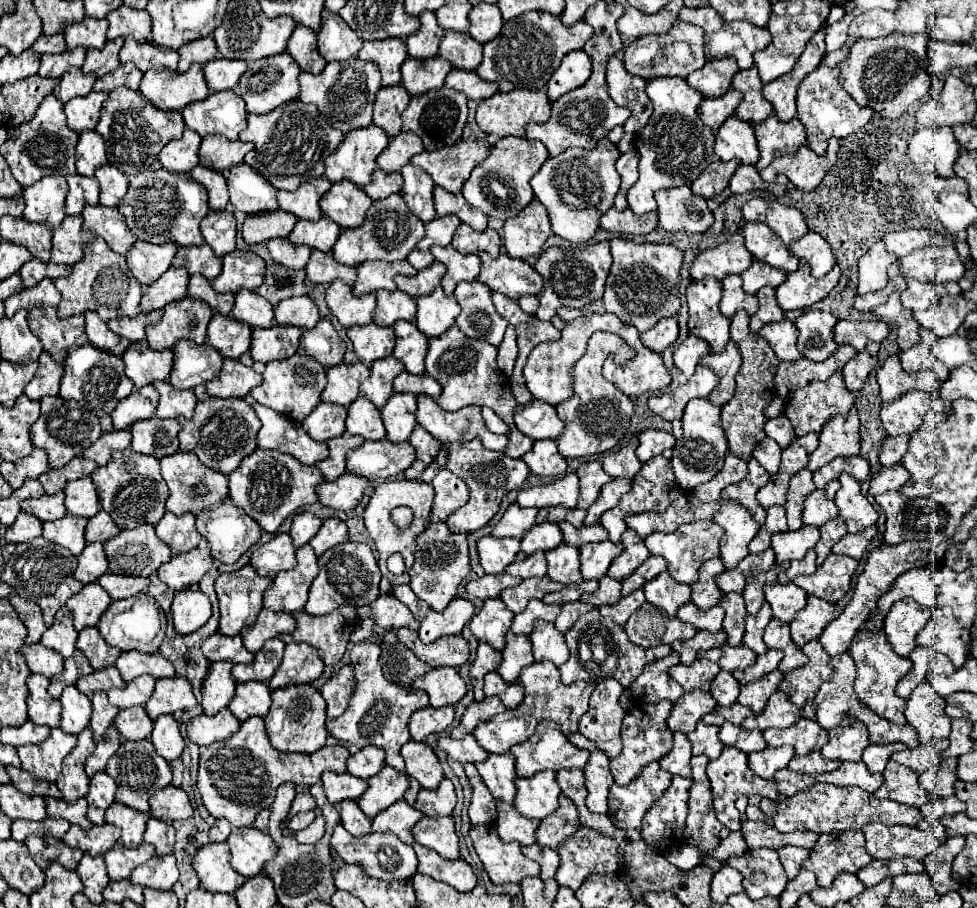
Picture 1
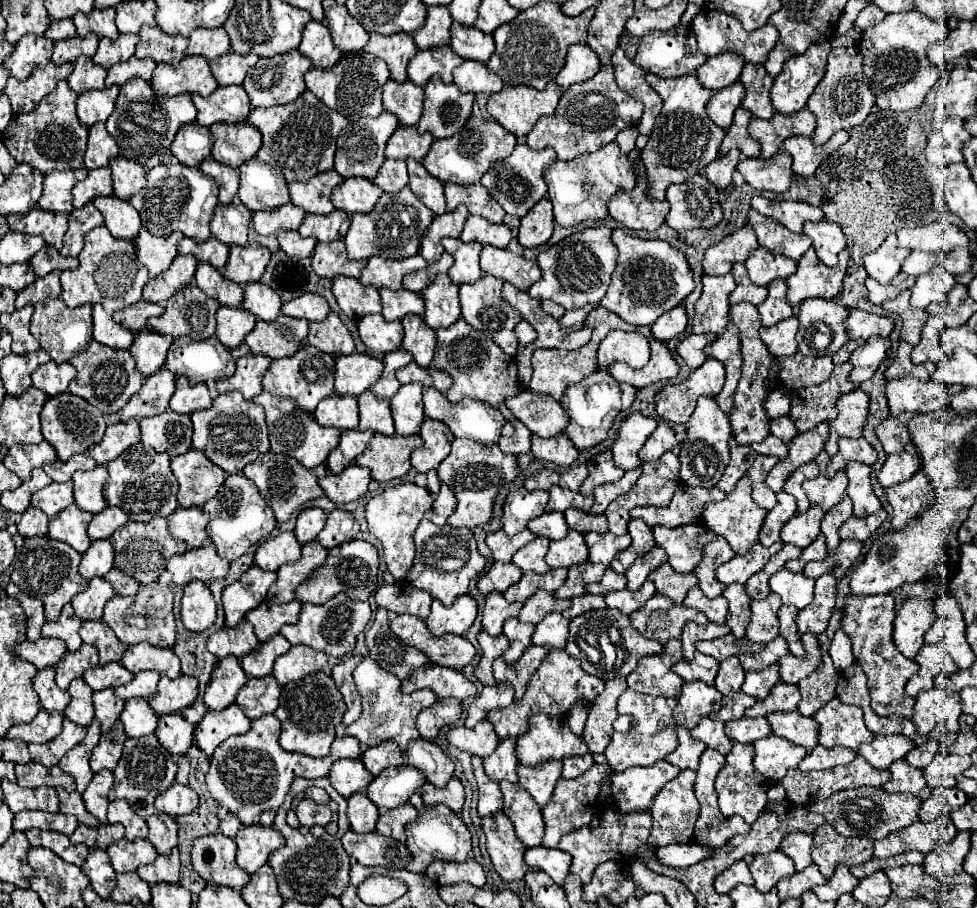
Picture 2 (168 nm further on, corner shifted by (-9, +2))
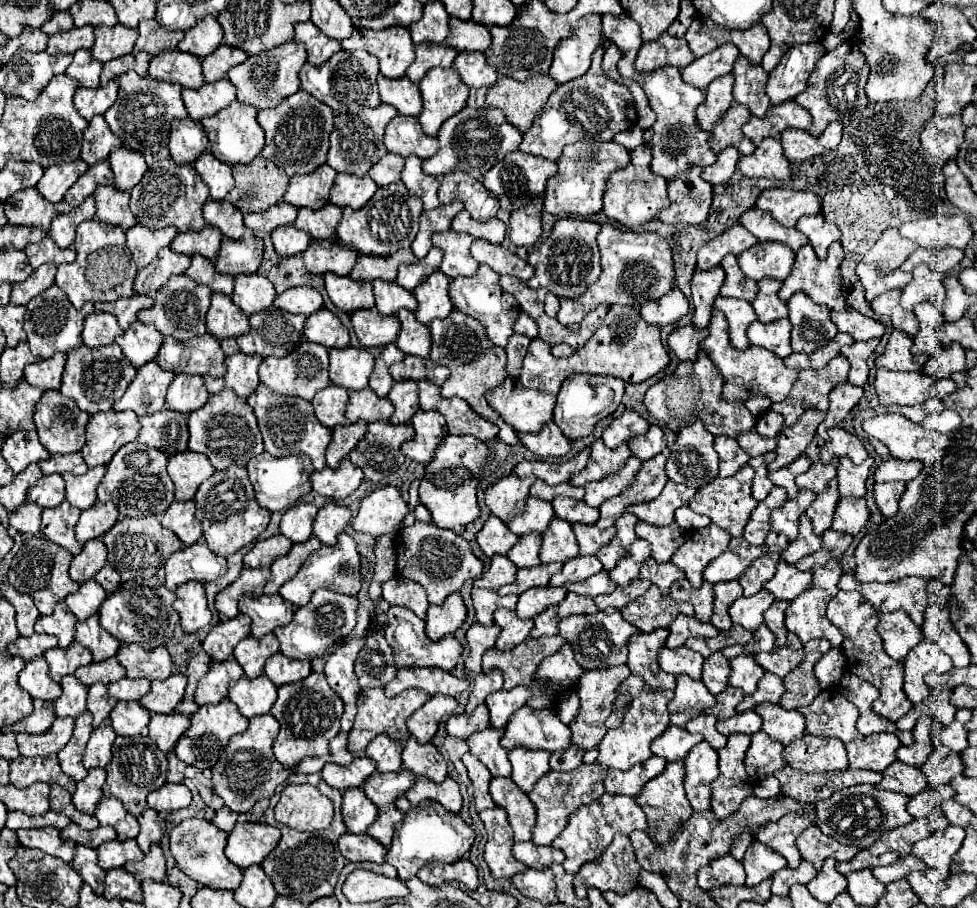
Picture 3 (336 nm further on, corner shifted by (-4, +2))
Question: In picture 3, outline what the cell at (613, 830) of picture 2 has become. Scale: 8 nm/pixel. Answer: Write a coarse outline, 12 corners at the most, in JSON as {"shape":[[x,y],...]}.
{"shape":[[604,793],[552,845],[574,875],[616,833],[648,829],[636,797]]}

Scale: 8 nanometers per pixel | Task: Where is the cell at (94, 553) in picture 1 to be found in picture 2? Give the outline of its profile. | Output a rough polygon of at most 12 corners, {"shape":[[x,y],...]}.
{"shape":[[109,539],[93,541],[81,557],[79,573],[87,581],[113,567]]}

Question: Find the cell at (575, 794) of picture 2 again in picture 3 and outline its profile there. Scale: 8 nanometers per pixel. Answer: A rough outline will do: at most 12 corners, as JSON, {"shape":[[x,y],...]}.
{"shape":[[608,767],[548,771],[528,795],[532,841],[552,845],[570,813],[606,793]]}

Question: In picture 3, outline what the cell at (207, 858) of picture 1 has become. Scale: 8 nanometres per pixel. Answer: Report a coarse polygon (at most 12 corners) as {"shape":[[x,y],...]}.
{"shape":[[184,819],[170,831],[180,871],[204,887],[236,889],[242,869],[224,857],[226,833]]}

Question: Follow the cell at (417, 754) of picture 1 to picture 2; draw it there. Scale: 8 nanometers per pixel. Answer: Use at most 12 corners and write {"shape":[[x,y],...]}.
{"shape":[[411,741],[407,763],[435,787],[453,777],[453,761],[433,741]]}

